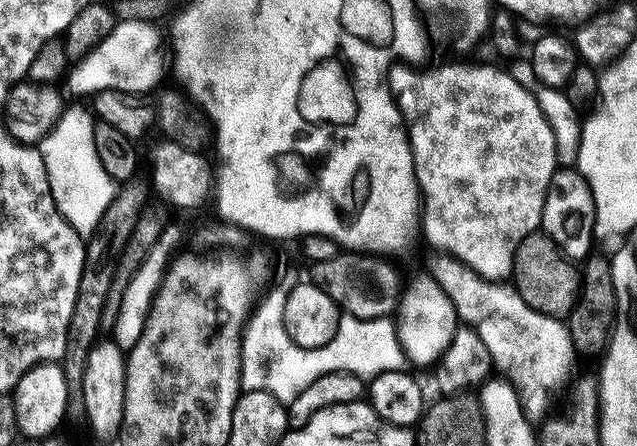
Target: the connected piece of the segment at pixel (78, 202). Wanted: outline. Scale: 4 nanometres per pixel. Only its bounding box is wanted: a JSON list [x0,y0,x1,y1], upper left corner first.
[38,106,117,237]

